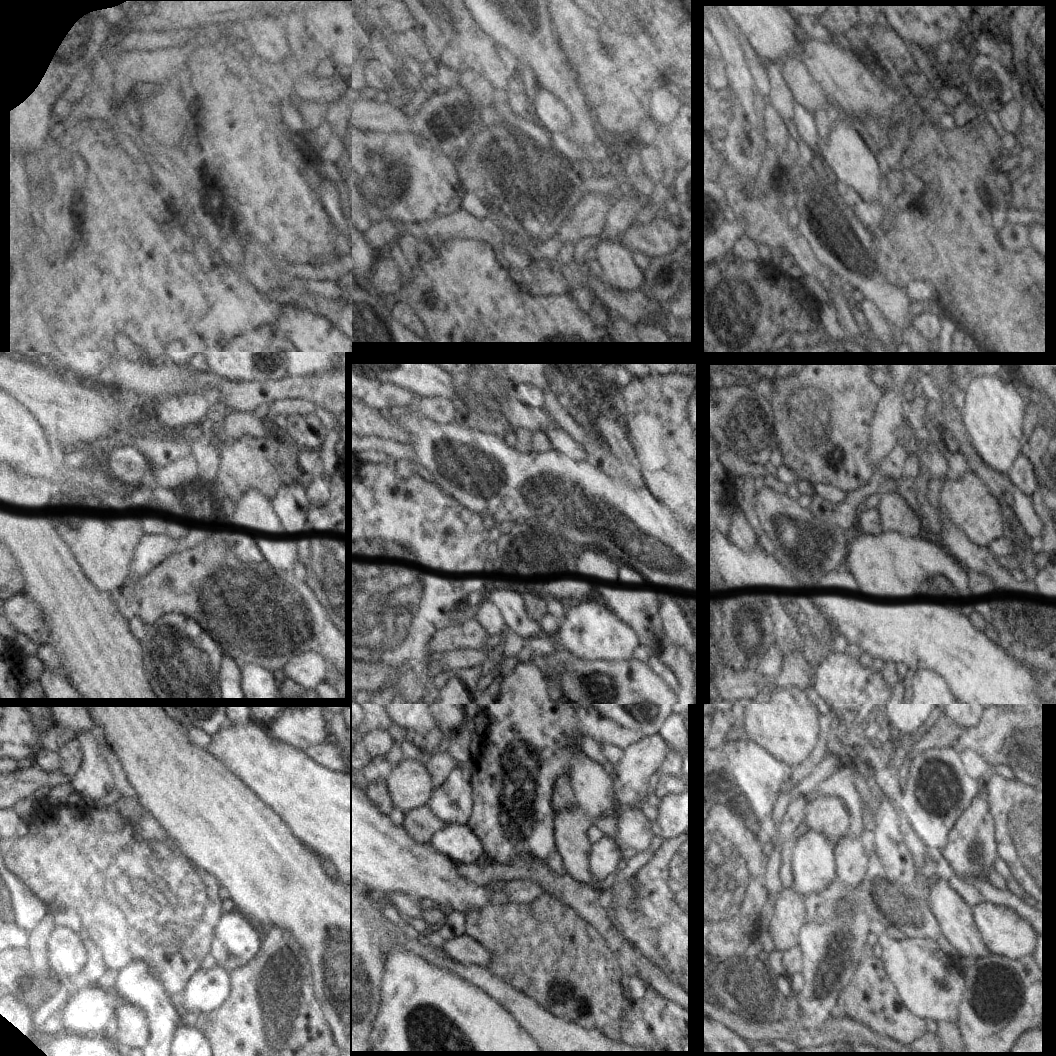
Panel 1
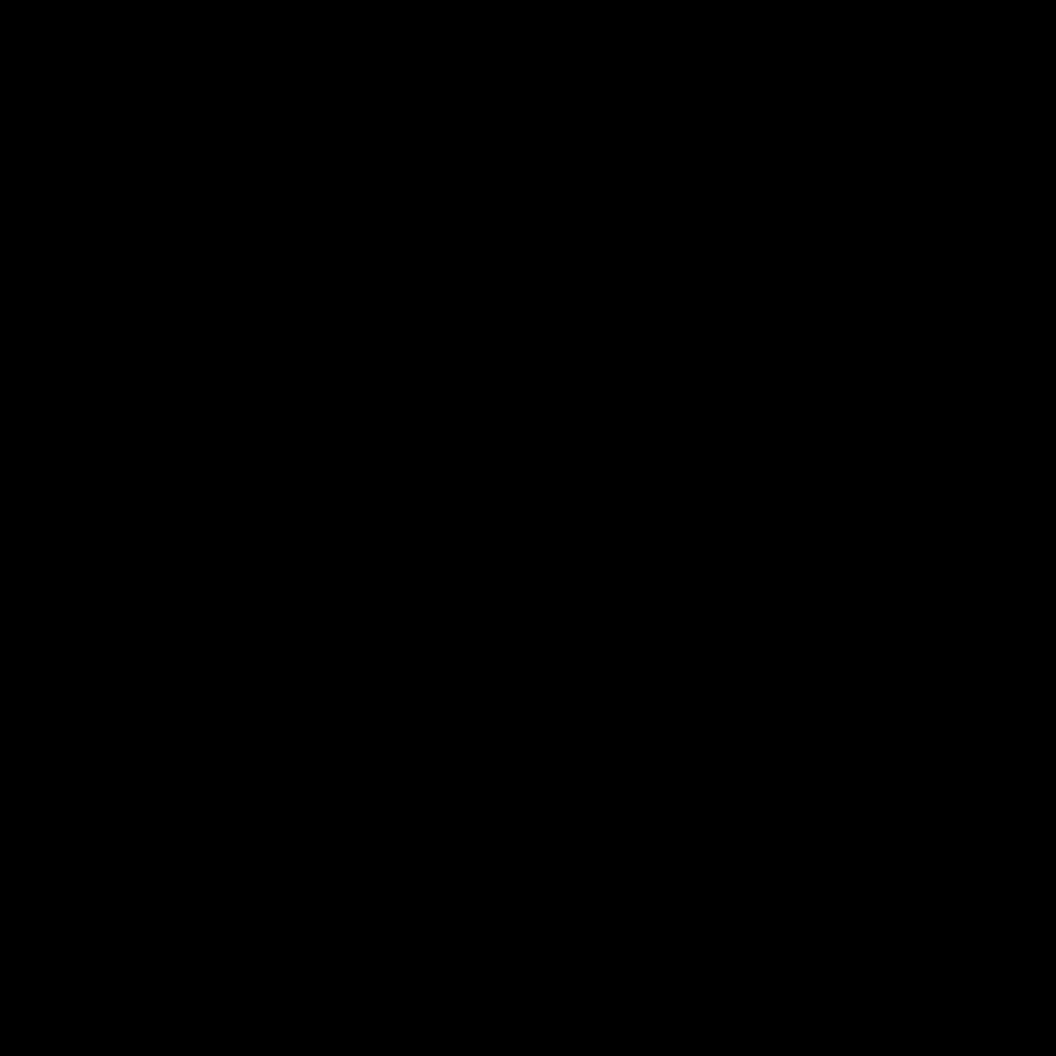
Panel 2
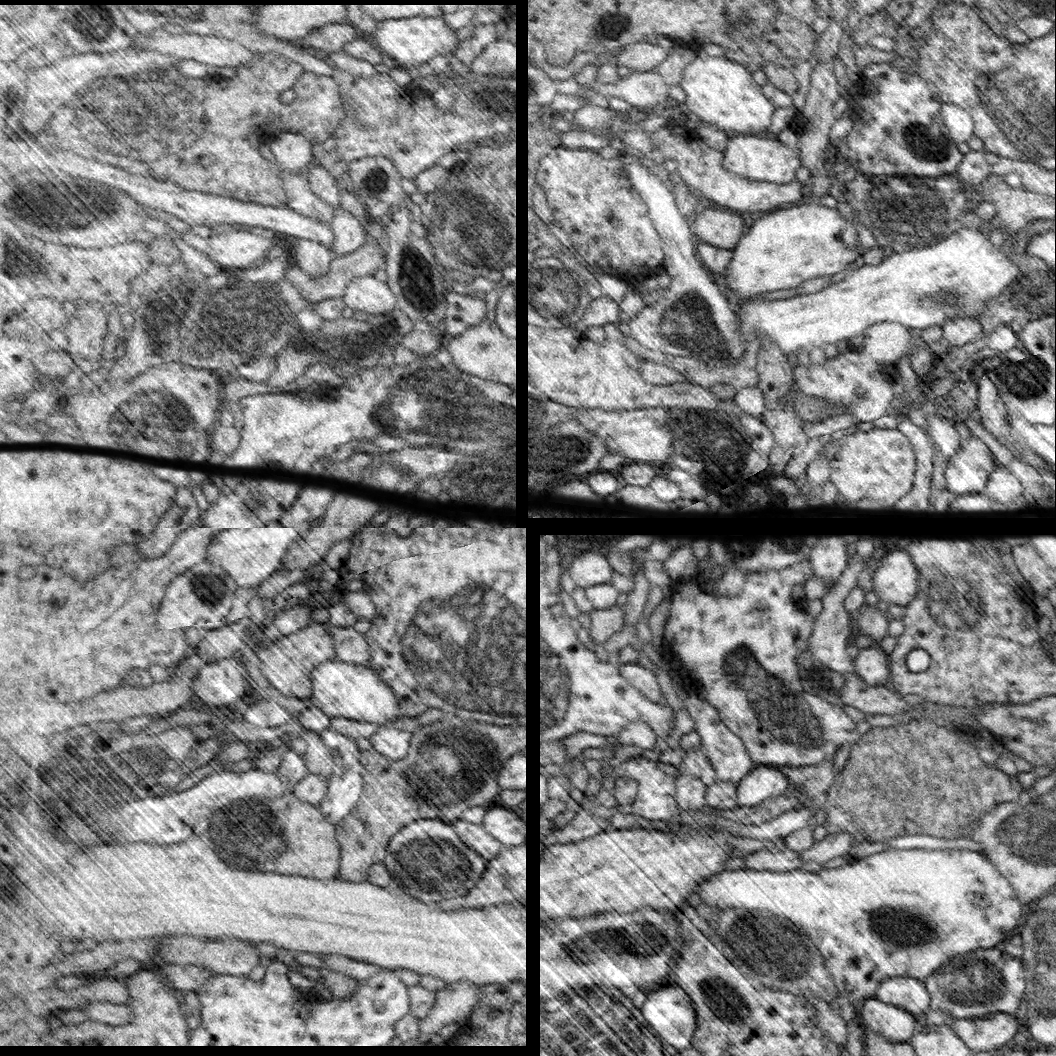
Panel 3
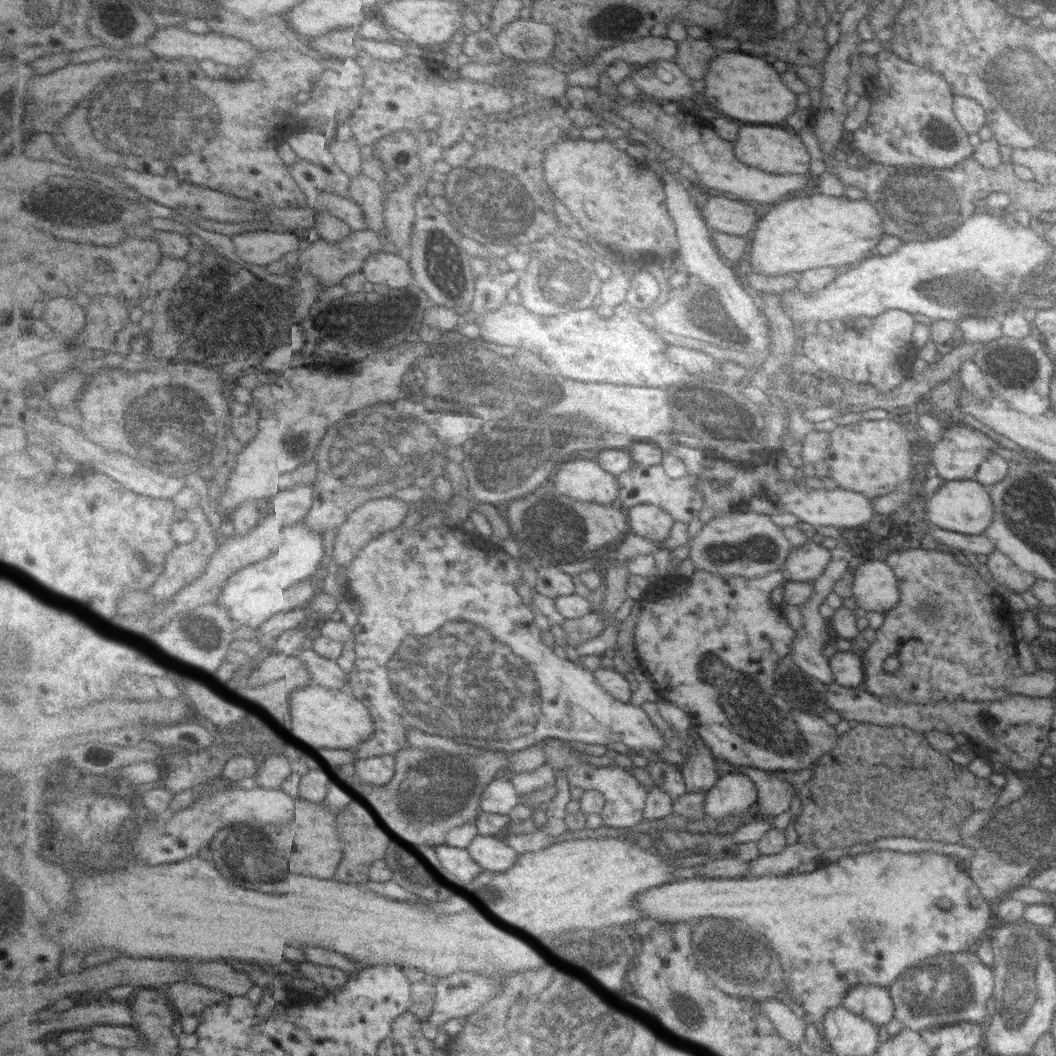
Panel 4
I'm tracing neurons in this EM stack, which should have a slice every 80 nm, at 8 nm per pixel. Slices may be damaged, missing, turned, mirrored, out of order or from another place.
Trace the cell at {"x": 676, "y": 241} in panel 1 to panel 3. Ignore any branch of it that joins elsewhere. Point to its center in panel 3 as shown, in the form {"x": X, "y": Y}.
{"x": 344, "y": 269}

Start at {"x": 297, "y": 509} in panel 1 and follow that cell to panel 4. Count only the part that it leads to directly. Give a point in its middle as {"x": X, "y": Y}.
{"x": 326, "y": 672}

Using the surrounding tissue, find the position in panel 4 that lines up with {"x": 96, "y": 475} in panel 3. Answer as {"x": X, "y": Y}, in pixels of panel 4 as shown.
{"x": 109, "y": 505}

